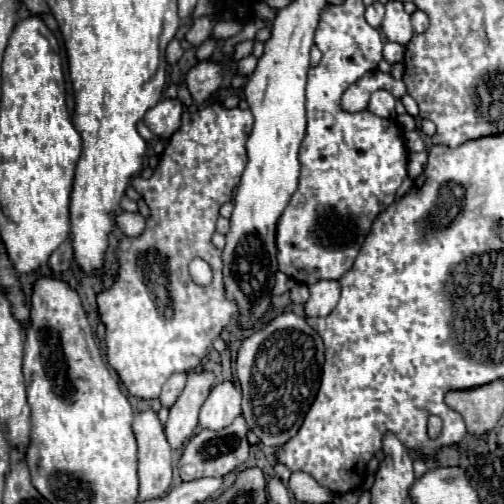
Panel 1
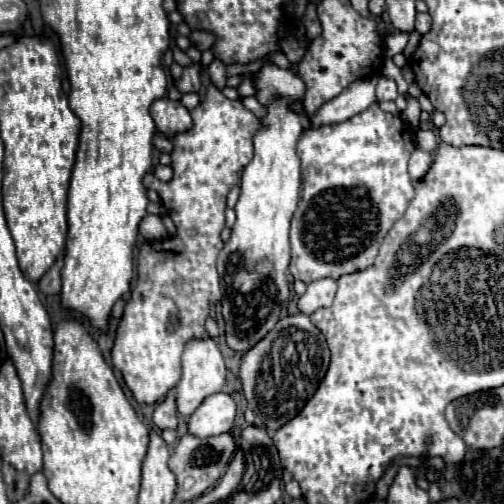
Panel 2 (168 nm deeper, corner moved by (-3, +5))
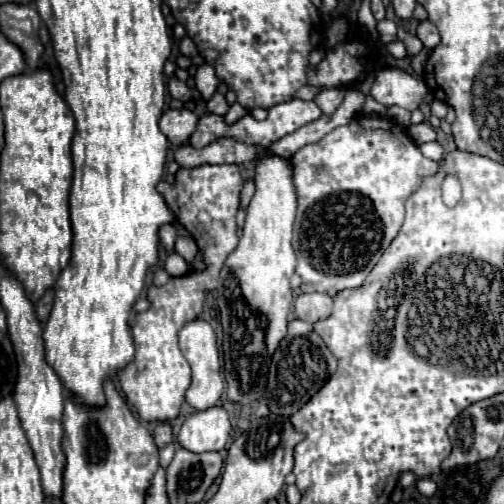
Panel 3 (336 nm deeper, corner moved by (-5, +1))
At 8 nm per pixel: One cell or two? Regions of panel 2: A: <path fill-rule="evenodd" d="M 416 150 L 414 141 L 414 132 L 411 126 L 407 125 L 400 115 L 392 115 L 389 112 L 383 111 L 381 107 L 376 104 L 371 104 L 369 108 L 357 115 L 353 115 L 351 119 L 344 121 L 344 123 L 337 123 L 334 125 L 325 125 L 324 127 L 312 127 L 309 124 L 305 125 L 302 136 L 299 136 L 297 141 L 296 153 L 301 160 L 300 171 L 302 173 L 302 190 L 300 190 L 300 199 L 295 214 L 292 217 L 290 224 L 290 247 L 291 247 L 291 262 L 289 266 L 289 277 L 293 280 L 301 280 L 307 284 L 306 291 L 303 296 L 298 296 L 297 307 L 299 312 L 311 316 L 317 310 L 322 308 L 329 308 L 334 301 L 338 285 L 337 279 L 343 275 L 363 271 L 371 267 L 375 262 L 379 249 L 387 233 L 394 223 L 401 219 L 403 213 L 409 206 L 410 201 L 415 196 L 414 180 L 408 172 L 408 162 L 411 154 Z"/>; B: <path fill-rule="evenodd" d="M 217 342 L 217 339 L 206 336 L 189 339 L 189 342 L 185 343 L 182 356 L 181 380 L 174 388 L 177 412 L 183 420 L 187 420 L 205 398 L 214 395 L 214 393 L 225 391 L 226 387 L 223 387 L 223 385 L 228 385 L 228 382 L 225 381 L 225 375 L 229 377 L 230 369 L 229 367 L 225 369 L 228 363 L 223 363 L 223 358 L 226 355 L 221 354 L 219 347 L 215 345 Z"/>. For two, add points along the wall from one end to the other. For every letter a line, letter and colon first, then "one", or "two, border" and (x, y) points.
A: two, border (336, 279), (330, 277), (318, 278), (307, 284)
B: one

